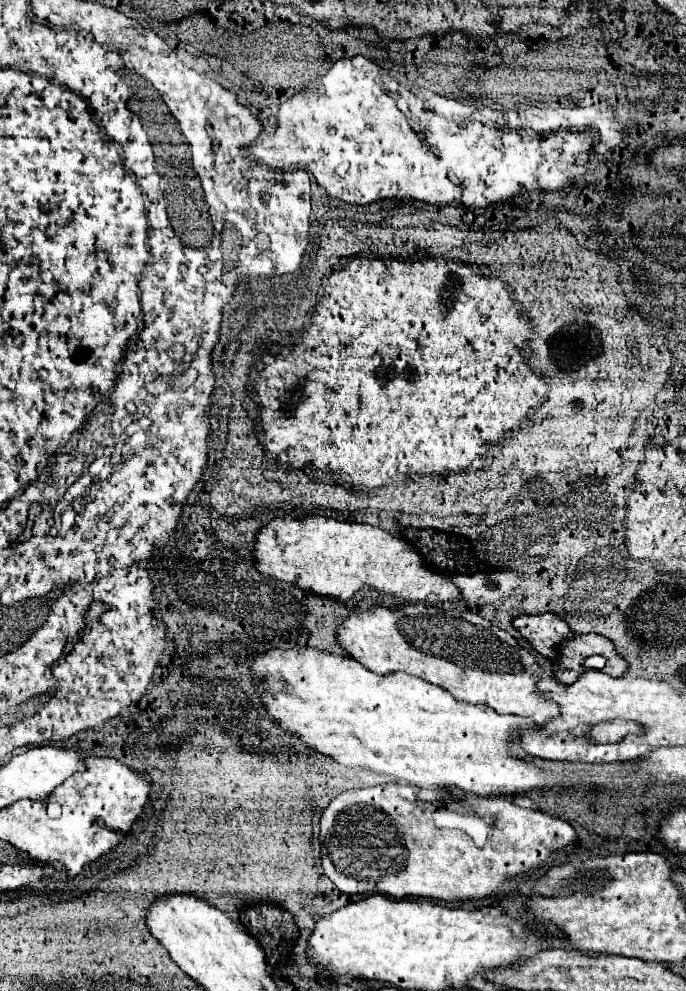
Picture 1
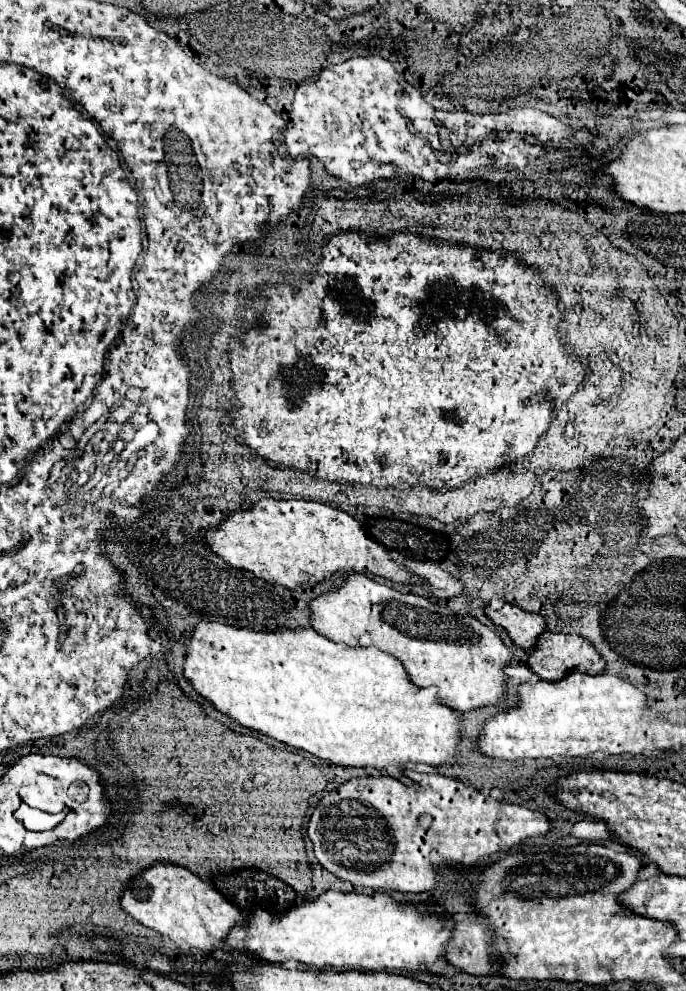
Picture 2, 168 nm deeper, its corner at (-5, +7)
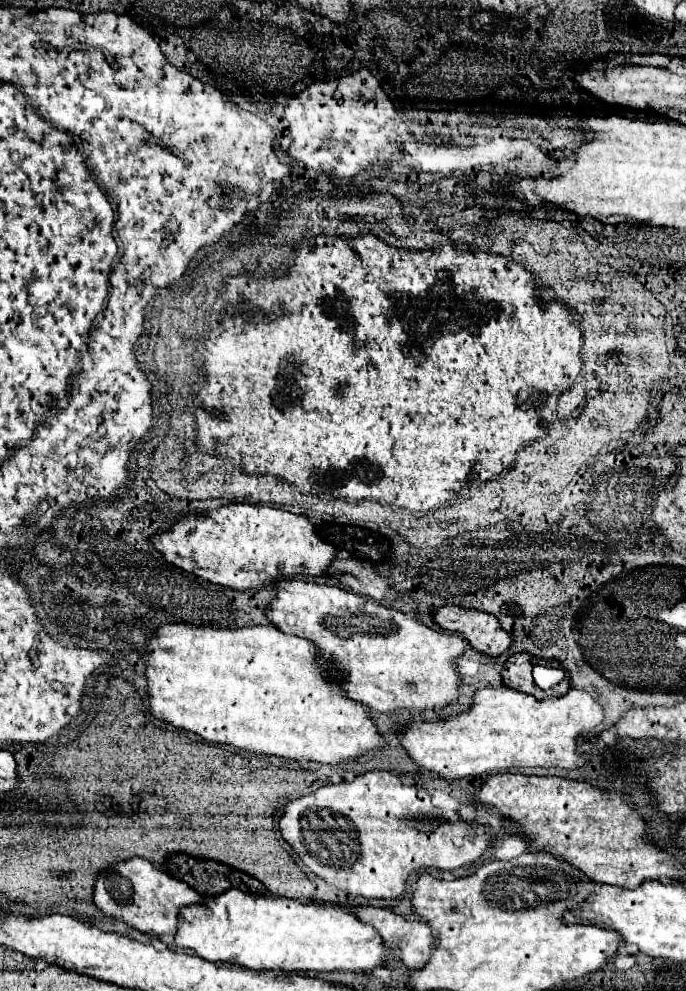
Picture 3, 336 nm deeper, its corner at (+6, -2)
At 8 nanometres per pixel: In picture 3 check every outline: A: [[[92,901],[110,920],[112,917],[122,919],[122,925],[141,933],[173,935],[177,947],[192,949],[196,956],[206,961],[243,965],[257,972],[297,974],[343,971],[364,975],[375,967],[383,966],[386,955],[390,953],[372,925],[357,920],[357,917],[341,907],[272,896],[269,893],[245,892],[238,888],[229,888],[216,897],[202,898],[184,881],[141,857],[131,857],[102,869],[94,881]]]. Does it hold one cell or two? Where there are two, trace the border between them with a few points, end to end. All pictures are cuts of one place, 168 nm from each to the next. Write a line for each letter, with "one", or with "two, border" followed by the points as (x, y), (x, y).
A: two, border (203, 900), (184, 905), (179, 909), (173, 936)

